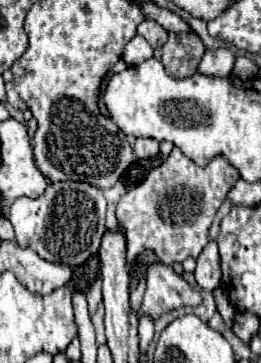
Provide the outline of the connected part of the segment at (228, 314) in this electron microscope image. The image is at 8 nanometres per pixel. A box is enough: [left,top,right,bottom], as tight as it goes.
[214,288,236,328]

